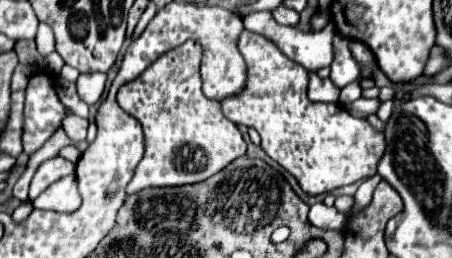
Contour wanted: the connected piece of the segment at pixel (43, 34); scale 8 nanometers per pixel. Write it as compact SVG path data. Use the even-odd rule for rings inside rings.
M39 24L39 32L37 32L37 50L41 56L47 56L55 50L55 38L53 38L53 30L47 24Z

